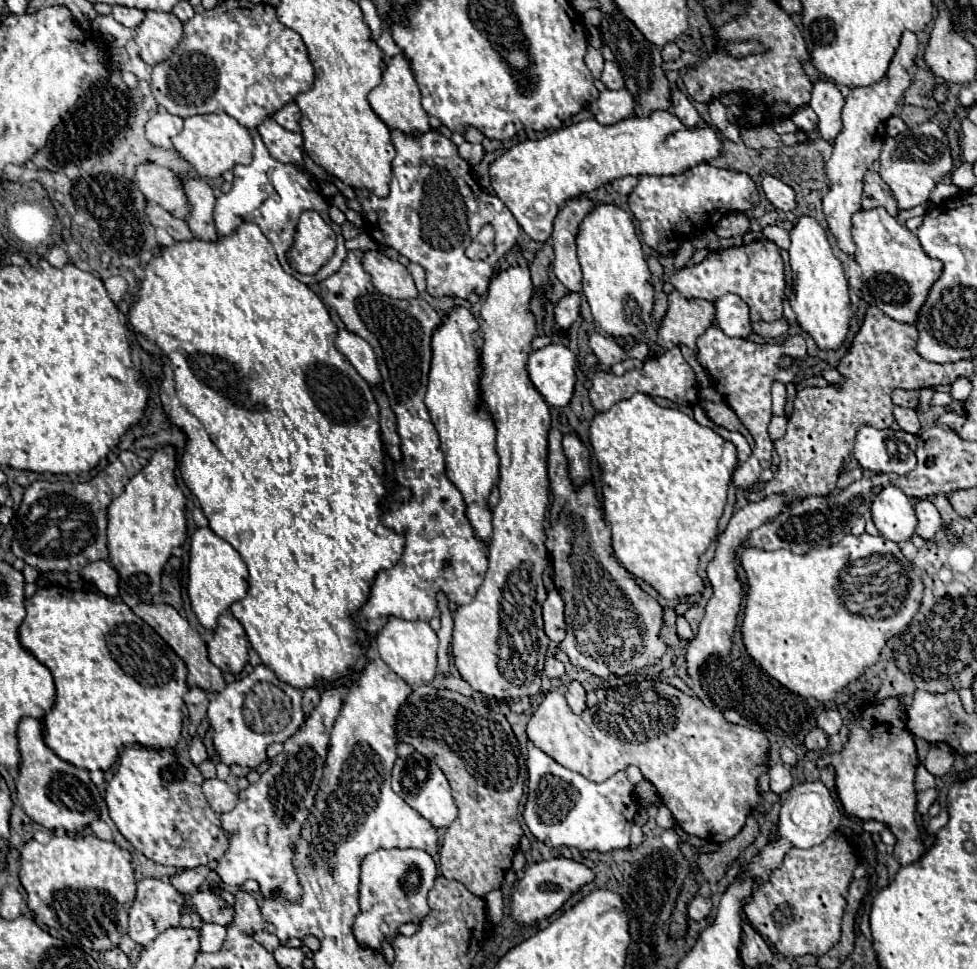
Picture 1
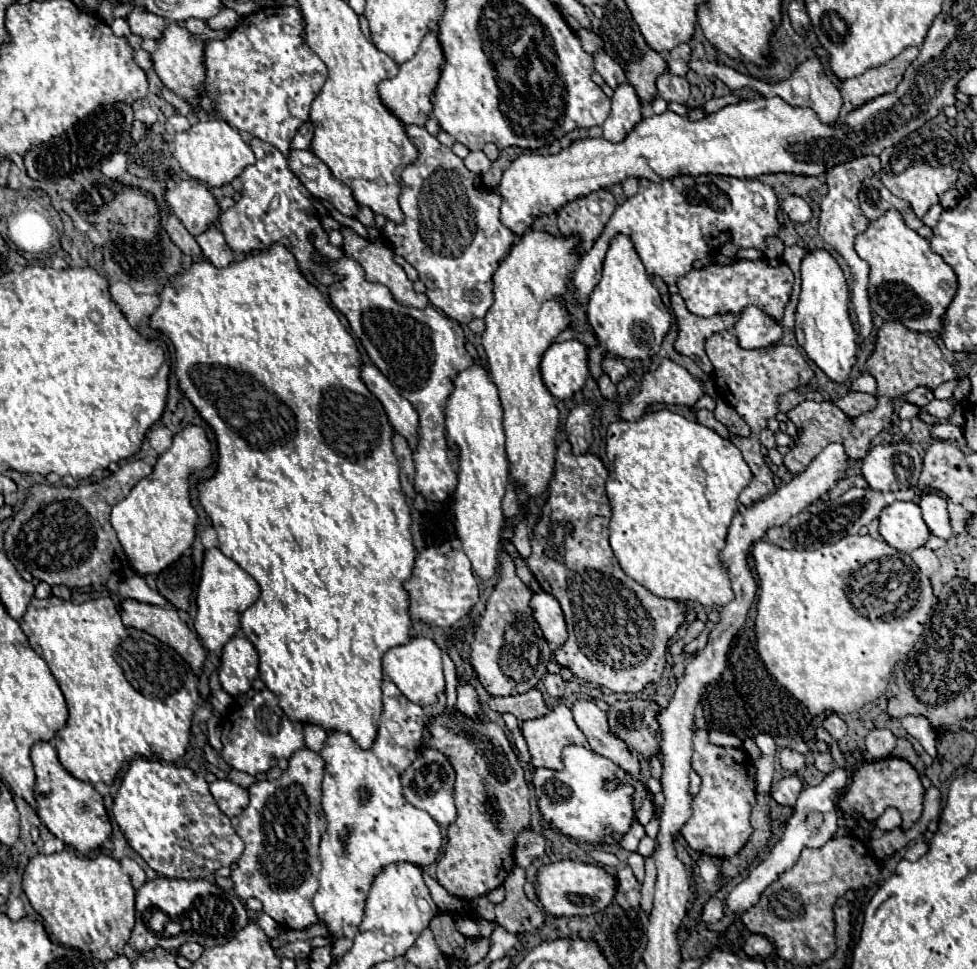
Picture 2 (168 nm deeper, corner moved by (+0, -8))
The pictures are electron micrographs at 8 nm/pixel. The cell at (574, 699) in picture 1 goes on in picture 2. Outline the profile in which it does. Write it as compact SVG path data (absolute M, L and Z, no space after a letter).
M578 699L572 705L572 715L574 715L576 725L586 735L590 747L596 753L612 759L618 767L622 767L624 771L632 773L634 777L640 775L638 761L632 757L632 753L628 751L628 747L624 745L624 741L620 741L620 739L616 739L614 735L608 733L606 713L600 711L594 701L590 701L590 699Z

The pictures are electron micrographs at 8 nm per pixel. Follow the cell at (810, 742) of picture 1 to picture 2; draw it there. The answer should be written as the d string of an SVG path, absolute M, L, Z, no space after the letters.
M826 751L816 753L816 757L814 757L814 765L816 765L816 769L822 771L822 773L830 773L830 771L834 769L832 757L830 757L830 753L826 753Z

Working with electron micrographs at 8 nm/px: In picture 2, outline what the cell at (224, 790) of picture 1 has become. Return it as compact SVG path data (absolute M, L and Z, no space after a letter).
M216 779L214 783L210 783L210 793L214 795L220 811L228 817L236 817L248 805L248 791L234 785L232 781Z

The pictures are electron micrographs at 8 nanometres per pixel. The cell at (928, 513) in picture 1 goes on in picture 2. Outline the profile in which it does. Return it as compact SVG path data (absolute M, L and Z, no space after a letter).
M922 495L918 499L918 505L922 509L922 517L930 533L942 539L950 539L952 527L950 527L950 519L946 511L946 499L940 495Z

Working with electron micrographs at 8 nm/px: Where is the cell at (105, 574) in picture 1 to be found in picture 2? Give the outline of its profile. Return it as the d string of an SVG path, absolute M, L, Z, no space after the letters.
M138 575L122 579L118 585L118 595L120 595L120 599L134 599L134 601L150 603L150 605L158 605L158 607L170 605L156 589L150 589L148 583Z

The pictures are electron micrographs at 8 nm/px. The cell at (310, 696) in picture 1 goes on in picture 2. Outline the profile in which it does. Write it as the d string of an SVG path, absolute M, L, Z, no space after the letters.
M306 723L304 725L304 739L306 739L306 747L312 751L320 751L324 741L326 741L326 731L314 723Z

